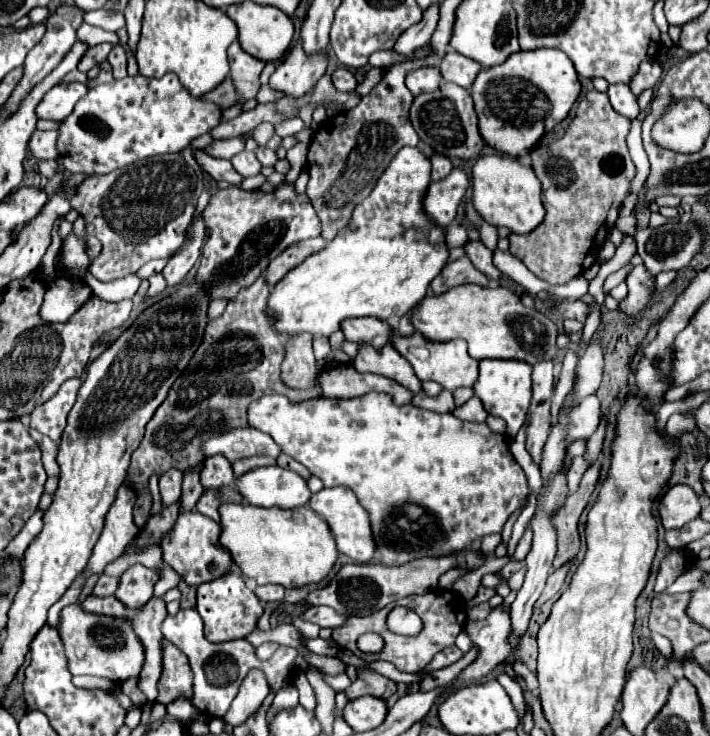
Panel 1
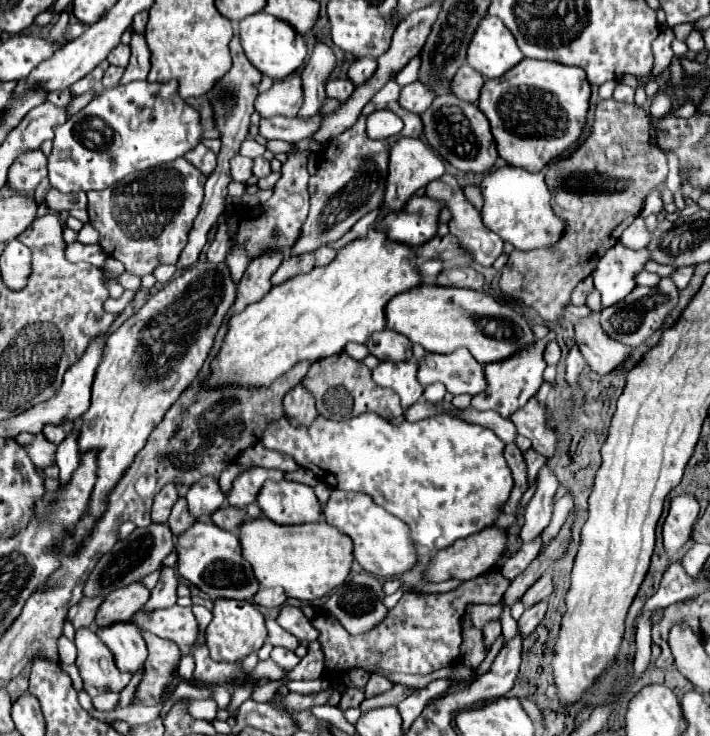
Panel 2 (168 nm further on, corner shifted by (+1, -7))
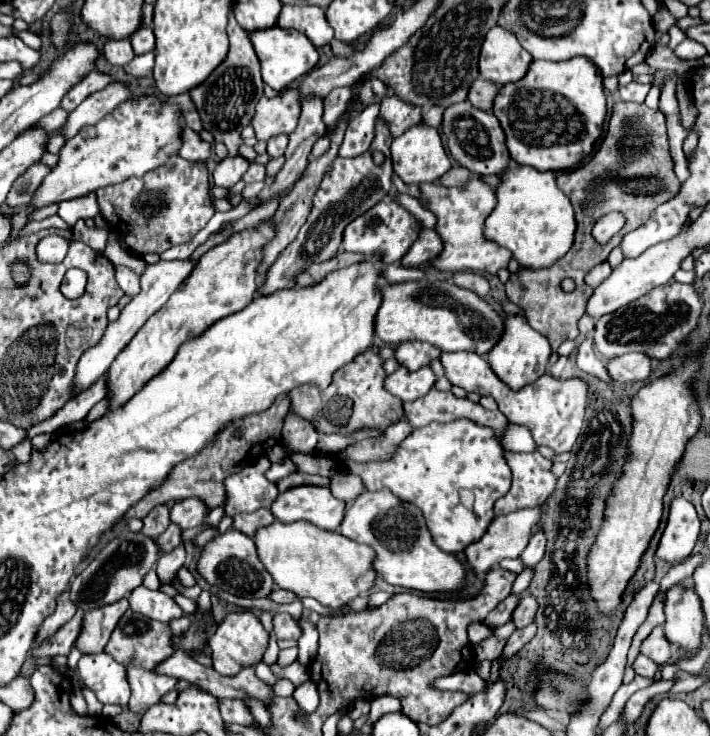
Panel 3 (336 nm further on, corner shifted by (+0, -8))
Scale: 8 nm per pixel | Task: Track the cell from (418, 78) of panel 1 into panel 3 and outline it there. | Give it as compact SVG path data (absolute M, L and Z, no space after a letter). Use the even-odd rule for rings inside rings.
M390 96L390 98L382 100L380 116L390 124L392 136L400 136L404 130L408 130L410 126L414 126L422 120L422 108L418 108L410 102L404 102L398 96Z

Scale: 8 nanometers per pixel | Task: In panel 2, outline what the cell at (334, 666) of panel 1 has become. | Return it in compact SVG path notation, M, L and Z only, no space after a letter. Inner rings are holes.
M267 619L265 625L267 625L267 633L269 633L269 639L267 639L267 641L269 641L271 645L283 645L285 649L291 649L291 651L299 645L297 637L293 637L293 635L287 633L285 629L281 629L275 619Z

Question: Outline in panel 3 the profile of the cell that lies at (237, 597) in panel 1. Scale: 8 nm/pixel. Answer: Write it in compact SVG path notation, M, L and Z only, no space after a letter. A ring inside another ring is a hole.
M250 610L228 612L224 616L224 620L218 624L214 636L210 636L210 640L208 640L208 646L212 650L214 670L220 672L222 676L234 676L246 666L256 666L262 660L262 654L268 646L268 638L270 638L268 632L264 630L264 626L260 624L260 620L254 612L250 612Z

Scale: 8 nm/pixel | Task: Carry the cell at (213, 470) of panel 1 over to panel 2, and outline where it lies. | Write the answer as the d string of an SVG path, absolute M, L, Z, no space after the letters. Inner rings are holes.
M205 477L197 481L193 487L189 487L185 499L189 505L189 513L195 517L195 521L203 521L211 517L213 511L217 511L225 503L225 497L219 491L217 479L213 477Z

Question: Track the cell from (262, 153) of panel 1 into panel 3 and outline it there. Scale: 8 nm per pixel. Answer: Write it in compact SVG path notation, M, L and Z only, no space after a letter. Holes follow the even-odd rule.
M252 162L252 164L250 164L250 168L248 168L248 172L244 174L244 178L242 178L242 180L244 180L246 184L250 184L250 182L264 180L264 176L266 176L266 166Z

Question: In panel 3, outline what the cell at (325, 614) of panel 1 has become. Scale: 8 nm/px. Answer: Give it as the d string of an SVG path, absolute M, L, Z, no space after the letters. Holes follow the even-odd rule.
M284 612L284 614L274 616L274 634L276 634L276 638L298 640L302 636L302 628L294 616Z

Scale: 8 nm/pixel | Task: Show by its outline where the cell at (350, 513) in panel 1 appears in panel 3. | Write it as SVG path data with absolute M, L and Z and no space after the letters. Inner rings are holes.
M386 490L362 492L346 508L340 534L354 542L368 544L374 550L374 570L388 584L422 592L450 592L464 586L462 564L430 540L430 532L418 508L402 504L402 500L390 496Z

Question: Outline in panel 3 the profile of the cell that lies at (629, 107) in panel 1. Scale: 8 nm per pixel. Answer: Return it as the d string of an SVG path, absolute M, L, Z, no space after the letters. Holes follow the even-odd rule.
M630 82L630 84L626 84L626 86L620 86L620 90L618 90L618 98L624 100L624 102L644 102L648 90L650 90L648 84Z

